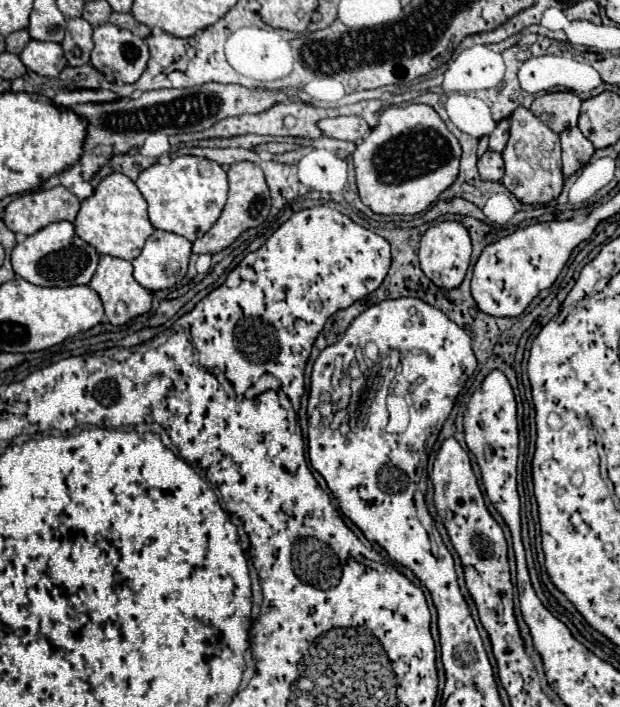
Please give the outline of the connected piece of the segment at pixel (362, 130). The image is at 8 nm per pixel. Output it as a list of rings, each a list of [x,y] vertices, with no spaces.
[[[334,117],[334,119],[322,119],[320,131],[332,139],[356,141],[362,139],[370,131],[370,127],[362,117]]]

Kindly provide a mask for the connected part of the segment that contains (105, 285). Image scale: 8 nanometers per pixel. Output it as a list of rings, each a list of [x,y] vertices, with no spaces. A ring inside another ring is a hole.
[[[110,255],[100,257],[100,263],[90,281],[90,287],[100,295],[106,317],[112,325],[124,325],[134,317],[148,313],[152,307],[152,293],[134,281],[132,263],[118,257],[110,257]]]

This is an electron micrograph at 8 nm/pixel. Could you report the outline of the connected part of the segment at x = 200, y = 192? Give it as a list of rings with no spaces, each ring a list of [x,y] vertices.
[[[176,157],[170,165],[154,163],[140,173],[136,187],[148,201],[150,223],[156,229],[182,235],[188,241],[202,237],[218,221],[228,195],[226,171],[204,157]]]

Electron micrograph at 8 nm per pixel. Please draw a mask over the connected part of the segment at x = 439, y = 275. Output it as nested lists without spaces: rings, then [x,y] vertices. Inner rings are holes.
[[[442,221],[434,223],[420,241],[420,269],[422,273],[442,289],[454,289],[462,283],[470,265],[472,244],[468,231],[458,221]]]

